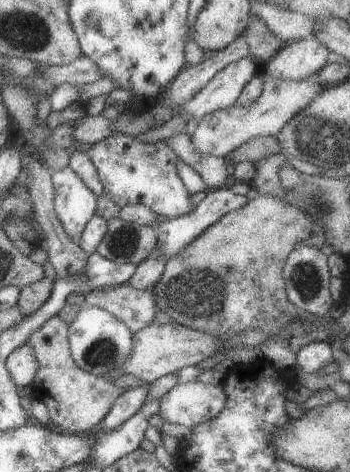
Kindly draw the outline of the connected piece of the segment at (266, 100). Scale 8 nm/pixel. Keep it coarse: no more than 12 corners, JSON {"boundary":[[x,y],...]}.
{"boundary":[[316,75],[265,76],[248,107],[199,119],[198,153],[224,159],[256,136],[275,136],[324,91]]}

